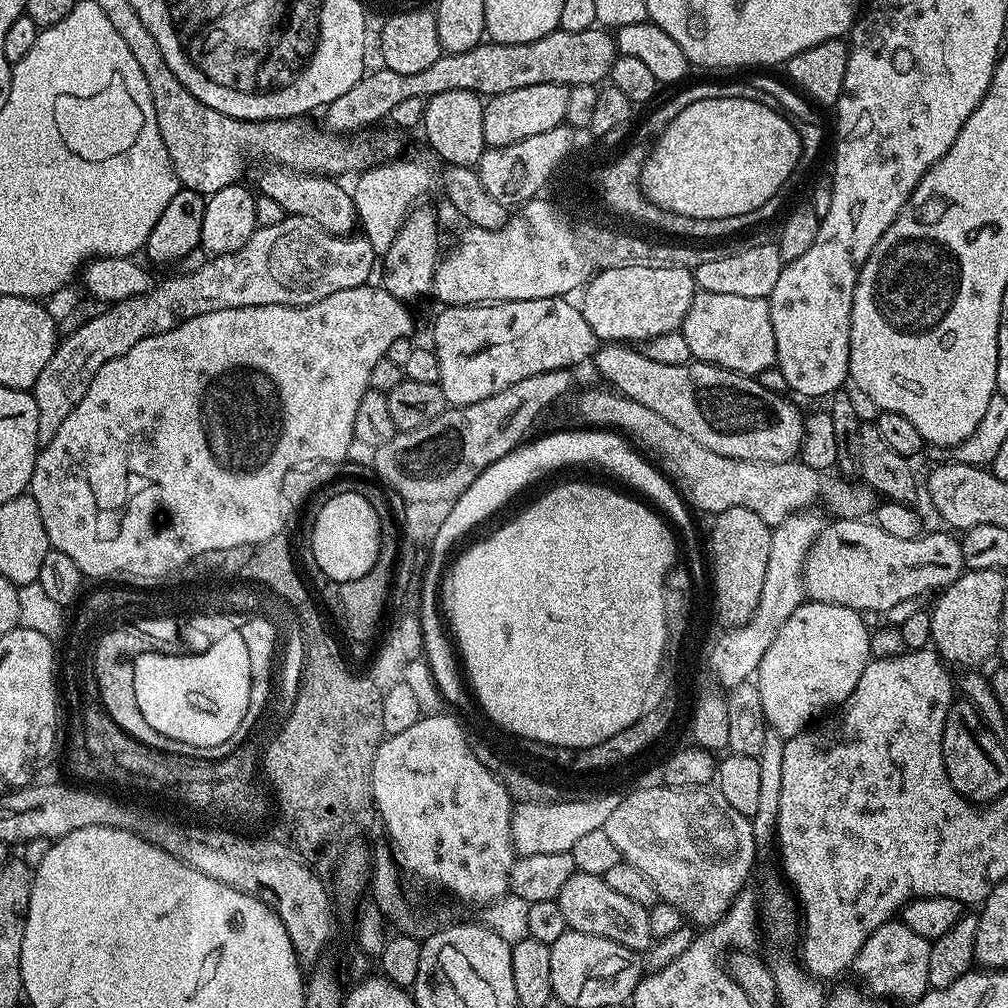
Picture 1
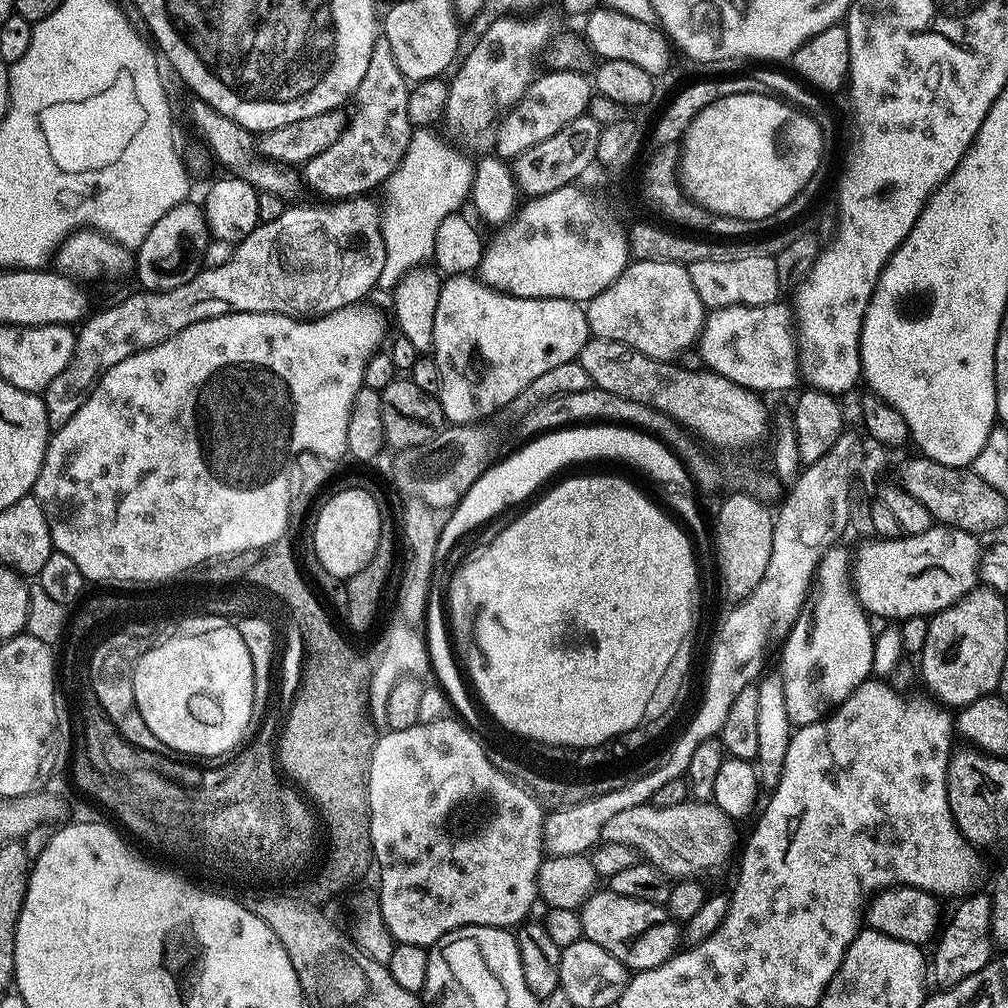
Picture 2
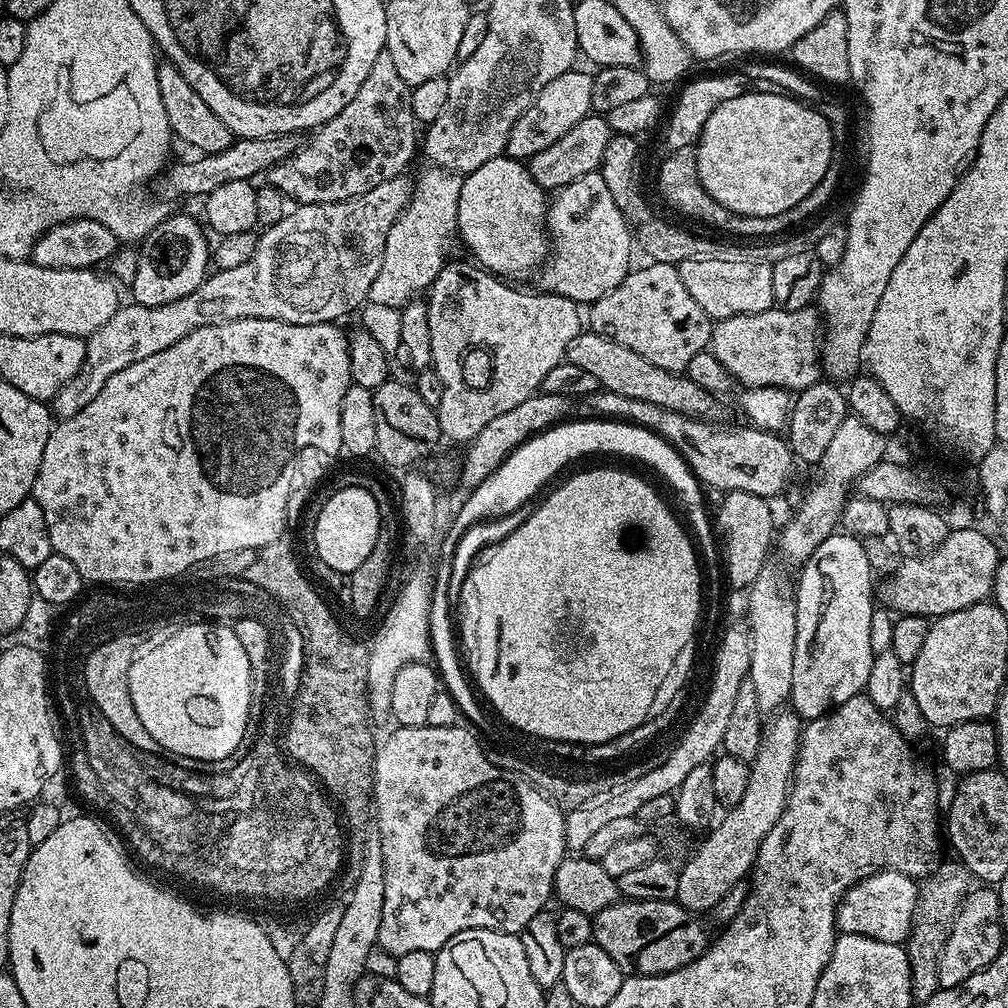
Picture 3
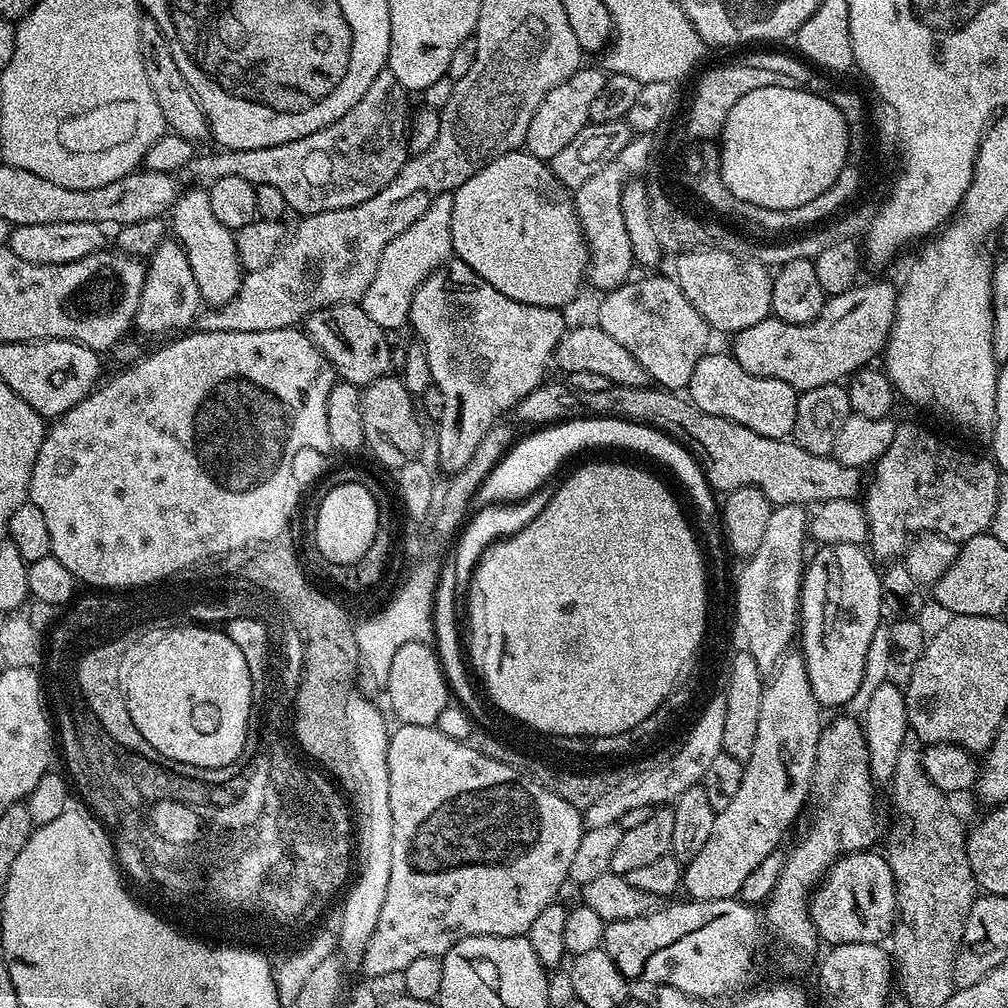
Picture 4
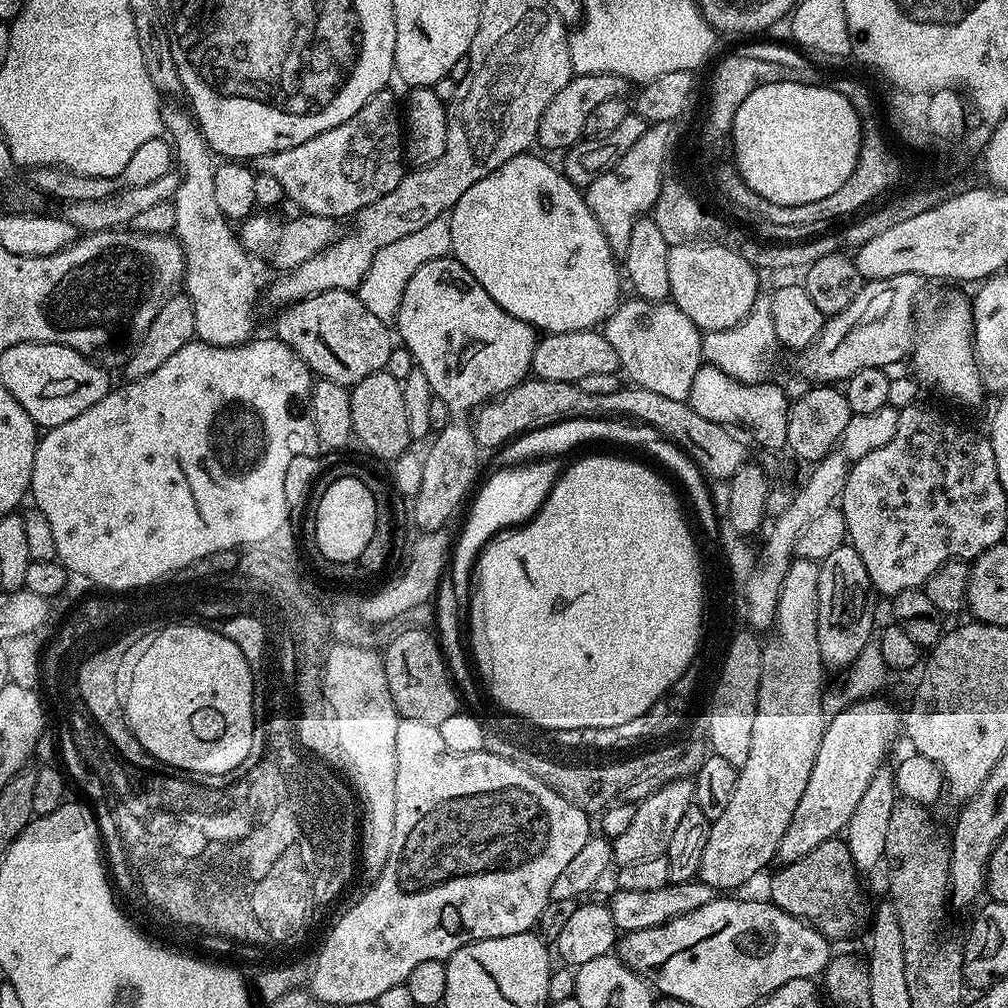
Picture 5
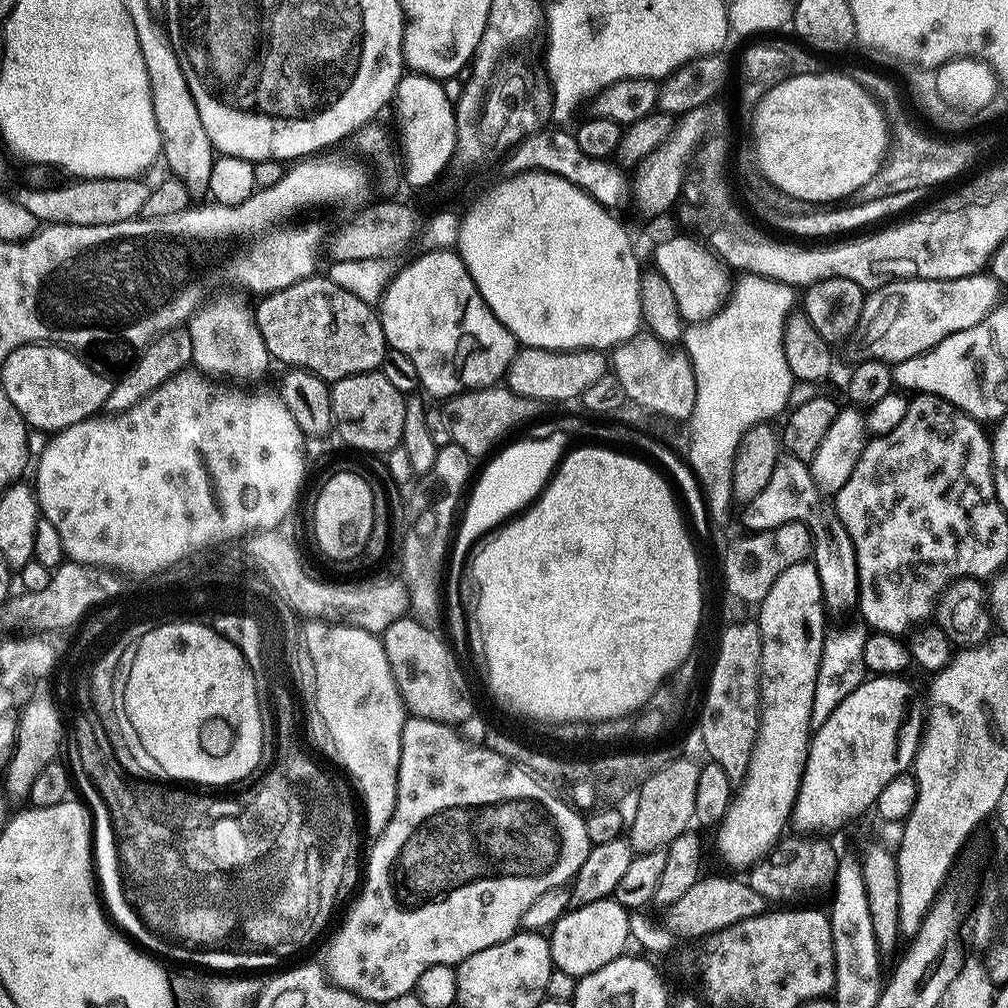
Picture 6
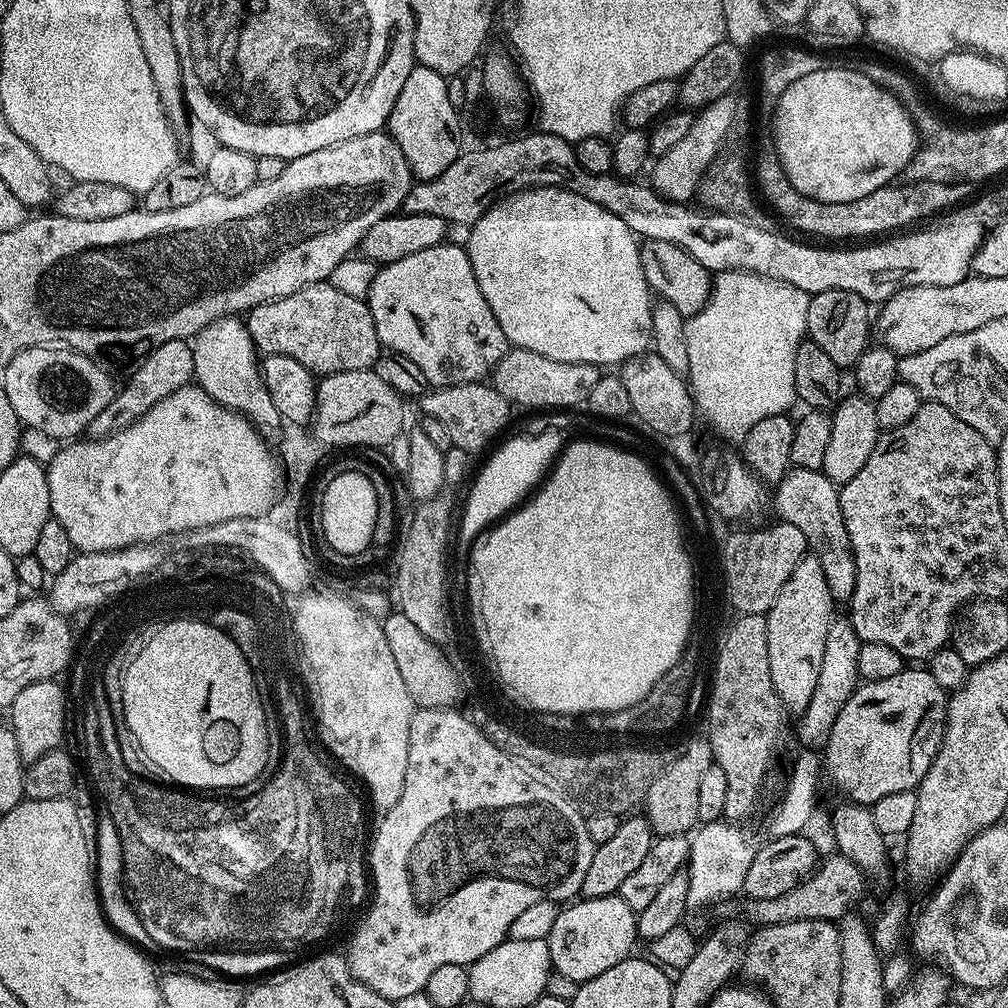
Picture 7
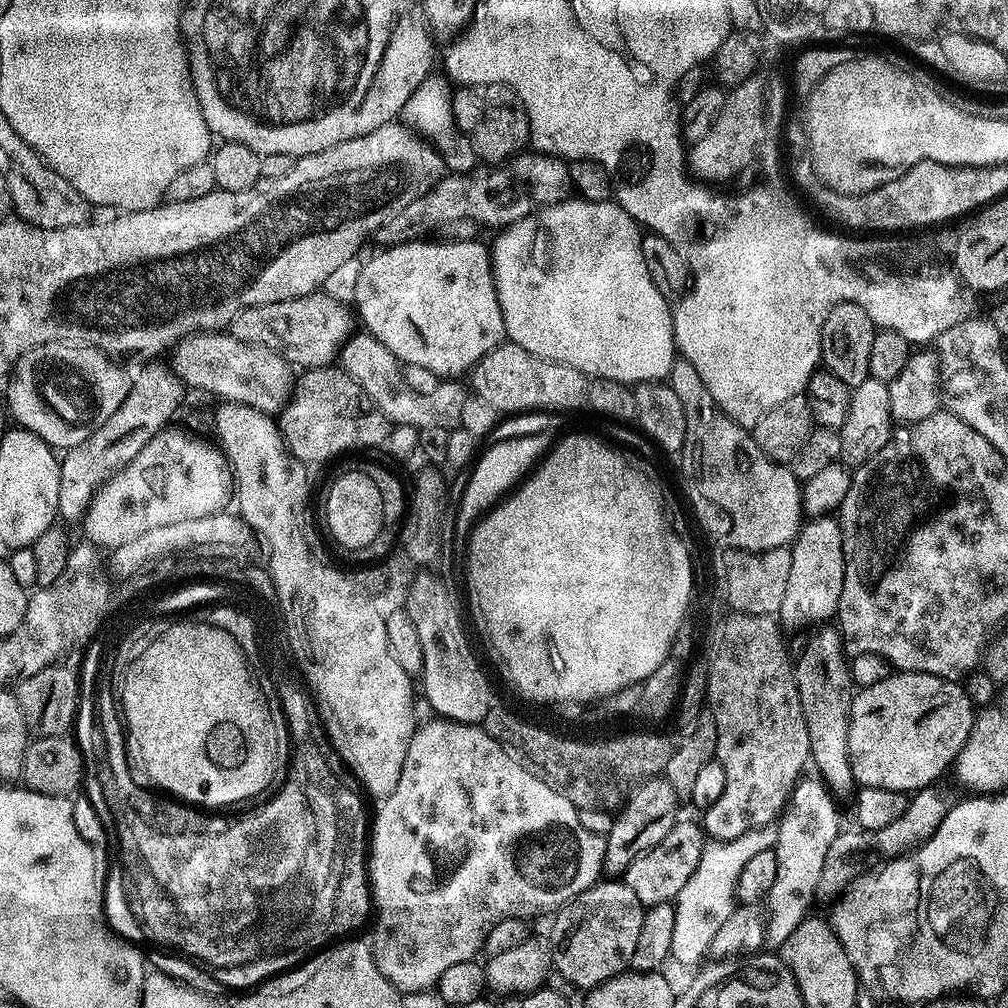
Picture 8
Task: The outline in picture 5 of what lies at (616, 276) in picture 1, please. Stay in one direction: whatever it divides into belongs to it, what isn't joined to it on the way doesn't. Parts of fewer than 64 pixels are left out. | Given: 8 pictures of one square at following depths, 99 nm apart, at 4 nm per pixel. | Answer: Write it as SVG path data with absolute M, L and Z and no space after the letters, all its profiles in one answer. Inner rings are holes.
M631 299L617 304L602 325L606 342L610 342L610 346L614 346L614 354L618 354L623 375L628 375L635 387L655 390L663 397L687 401L694 374L702 365L700 329L674 303Z

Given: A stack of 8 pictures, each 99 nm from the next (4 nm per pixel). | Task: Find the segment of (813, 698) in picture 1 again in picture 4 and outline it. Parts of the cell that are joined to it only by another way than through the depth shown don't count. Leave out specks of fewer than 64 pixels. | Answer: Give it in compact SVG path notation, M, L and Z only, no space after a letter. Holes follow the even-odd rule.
M830 544L819 549L820 553L816 557L807 561L804 578L800 582L800 619L798 621L798 648L804 658L806 666L806 674L810 678L810 690L814 694L814 698L819 702L821 709L828 708L843 709L851 702L852 697L858 691L858 686L862 684L863 670L866 663L866 650L869 649L870 640L874 637L874 632L882 623L882 609L884 608L884 591L881 588L881 573L876 570L873 557L859 544Z

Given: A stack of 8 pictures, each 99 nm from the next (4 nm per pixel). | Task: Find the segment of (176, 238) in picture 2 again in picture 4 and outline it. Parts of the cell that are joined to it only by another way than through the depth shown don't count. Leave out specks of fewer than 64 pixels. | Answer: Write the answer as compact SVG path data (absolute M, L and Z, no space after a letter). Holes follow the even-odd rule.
M165 238L154 249L152 255L147 257L142 298L138 302L135 327L141 328L148 336L156 336L159 332L180 334L193 325L201 308L198 282L194 282L194 270L190 270L186 250L179 240ZM191 322L192 325L190 325Z

